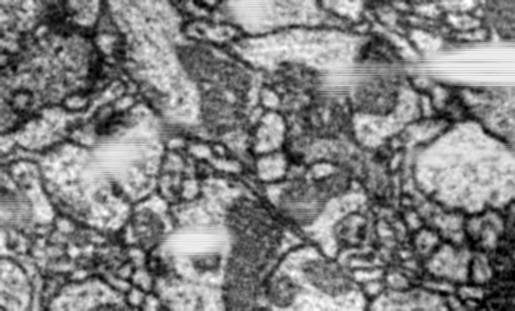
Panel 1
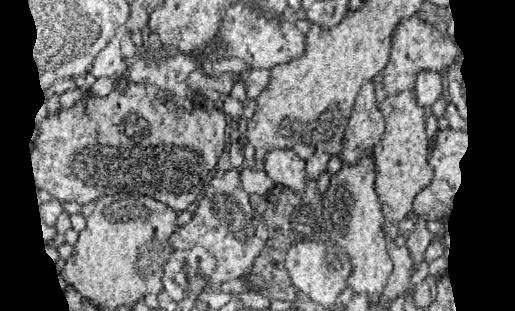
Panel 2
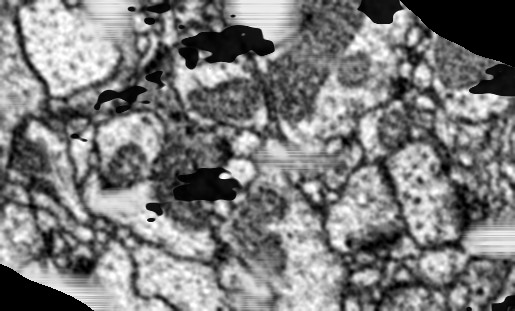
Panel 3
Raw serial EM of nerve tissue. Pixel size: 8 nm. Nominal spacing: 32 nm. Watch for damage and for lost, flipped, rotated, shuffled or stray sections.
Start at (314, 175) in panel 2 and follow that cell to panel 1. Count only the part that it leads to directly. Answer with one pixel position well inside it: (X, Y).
(270, 100)

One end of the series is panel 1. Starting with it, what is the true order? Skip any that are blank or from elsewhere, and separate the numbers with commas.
1, 3, 2

